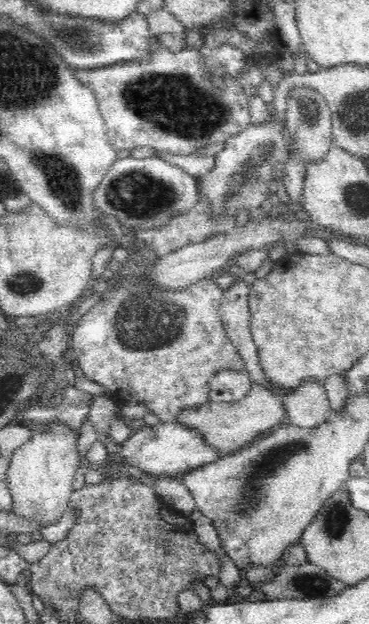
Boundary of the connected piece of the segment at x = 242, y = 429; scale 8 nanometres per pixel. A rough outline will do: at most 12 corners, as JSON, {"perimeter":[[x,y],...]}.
{"perimeter":[[282,396],[189,407],[177,423],[226,455],[286,424]]}

